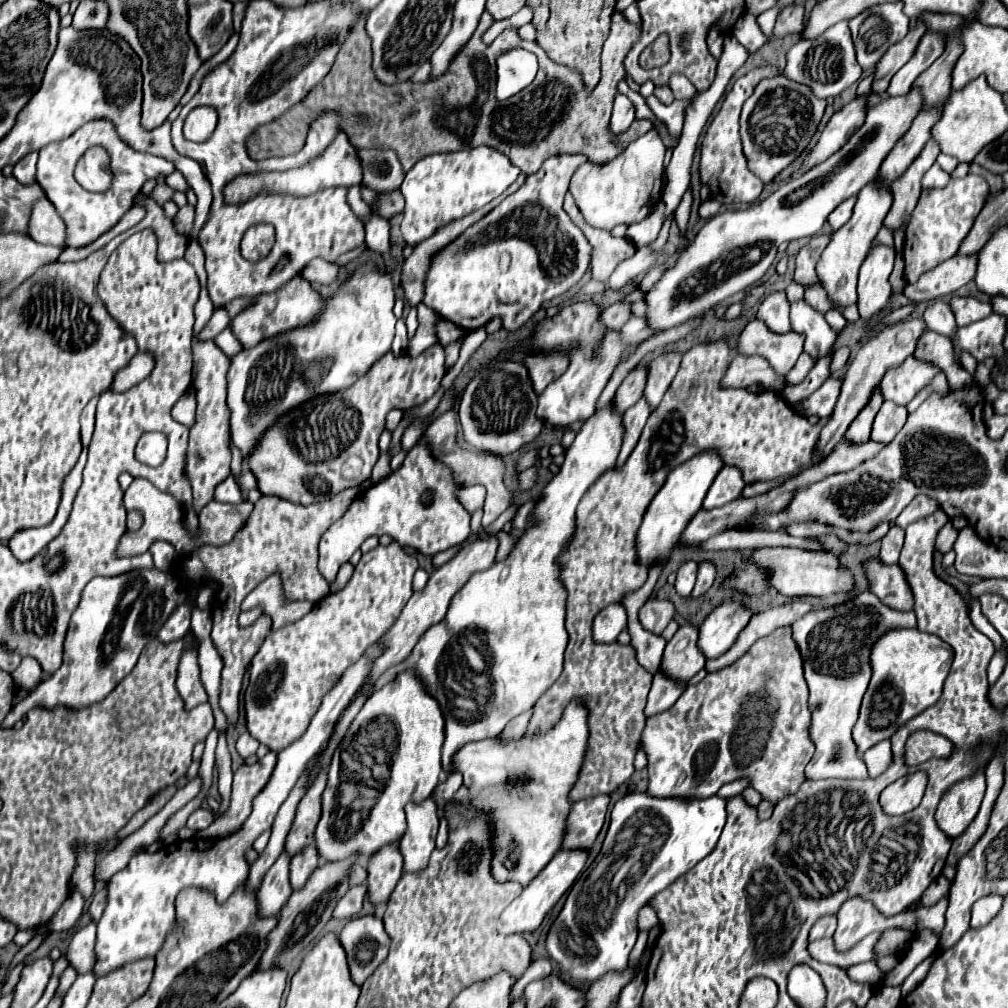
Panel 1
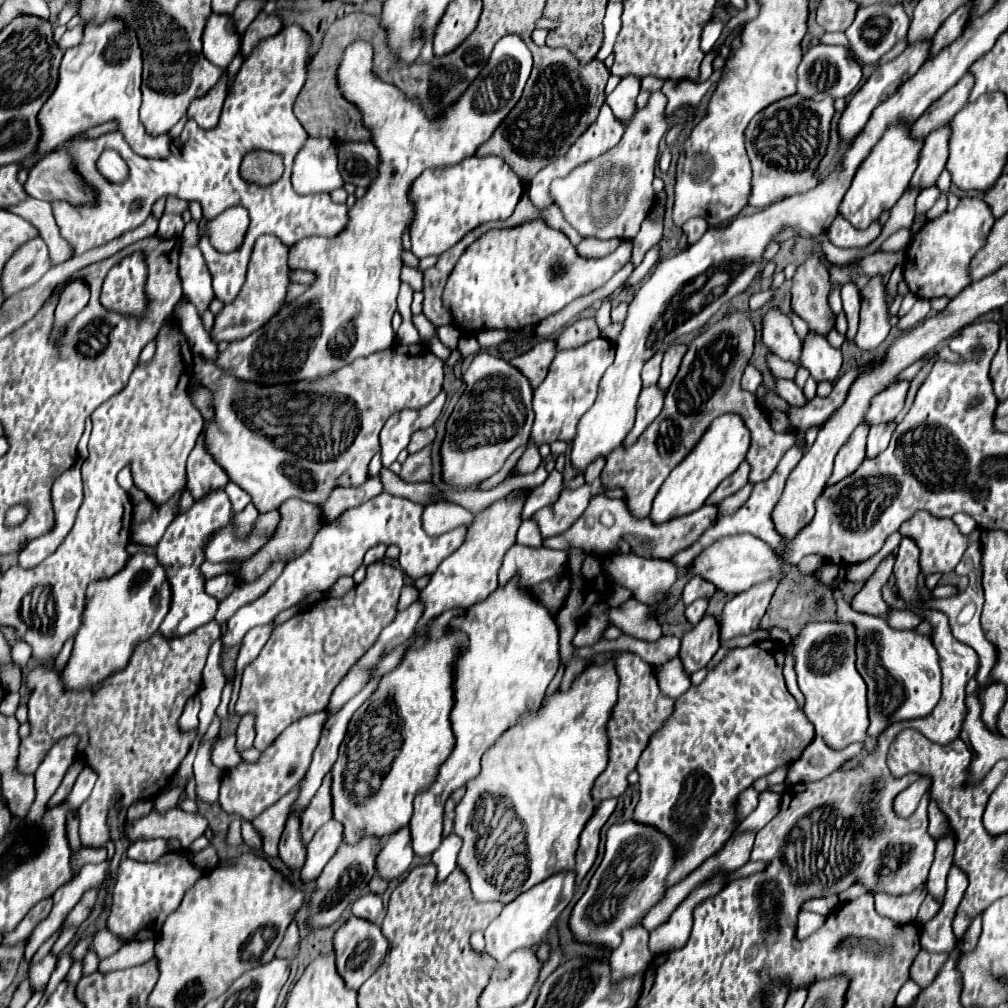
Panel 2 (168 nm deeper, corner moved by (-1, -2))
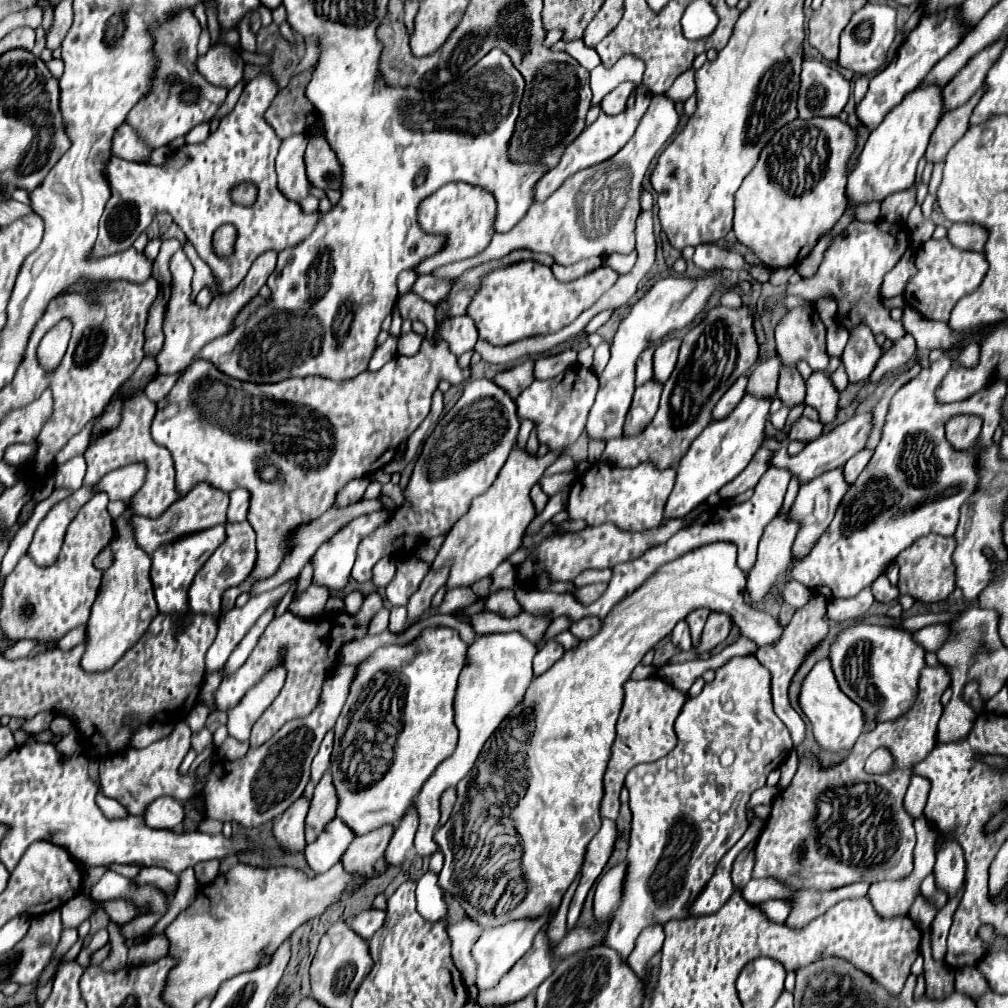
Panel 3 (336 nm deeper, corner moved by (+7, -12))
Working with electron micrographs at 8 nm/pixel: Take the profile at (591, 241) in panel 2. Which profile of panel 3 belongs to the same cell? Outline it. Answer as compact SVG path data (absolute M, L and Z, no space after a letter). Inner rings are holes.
M593 257L593 259L577 261L577 263L567 265L567 267L553 263L551 265L551 271L553 271L553 275L555 275L557 281L573 281L573 279L579 279L579 277L595 271L597 267L601 267L601 259L599 257Z

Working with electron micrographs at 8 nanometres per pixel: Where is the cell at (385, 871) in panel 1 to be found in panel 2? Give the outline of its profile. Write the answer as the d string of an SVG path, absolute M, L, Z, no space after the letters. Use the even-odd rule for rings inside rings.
M407 827L401 829L399 833L393 833L383 841L383 847L375 859L377 875L381 879L397 879L401 873L409 869L413 861L413 851L411 851L411 837L407 833Z

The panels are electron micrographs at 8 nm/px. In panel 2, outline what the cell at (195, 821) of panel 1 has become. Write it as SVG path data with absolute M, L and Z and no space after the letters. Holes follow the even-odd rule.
M175 807L175 809L169 809L165 815L151 811L147 817L137 819L127 829L127 837L131 841L155 839L155 837L163 837L163 839L177 837L181 841L181 847L189 849L189 845L199 835L203 835L205 829L207 829L205 817L201 817L199 813L187 813L179 807Z

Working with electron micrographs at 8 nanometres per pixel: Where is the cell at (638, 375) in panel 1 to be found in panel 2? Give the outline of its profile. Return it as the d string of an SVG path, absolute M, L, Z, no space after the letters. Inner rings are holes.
M655 353L643 367L643 387L651 387L651 385L657 385L659 381L659 365L661 365L661 357L663 353Z

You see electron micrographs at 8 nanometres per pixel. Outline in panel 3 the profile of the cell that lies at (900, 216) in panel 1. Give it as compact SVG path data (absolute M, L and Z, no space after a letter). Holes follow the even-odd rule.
M985 85L967 101L963 103L961 107L955 107L951 111L945 111L939 125L935 127L933 135L931 135L931 141L929 141L929 147L927 147L927 153L925 153L925 159L931 161L931 163L939 163L947 157L947 151L965 135L965 131L969 129L969 117L971 117L971 111L973 107L979 103L979 99L983 97L985 93Z

